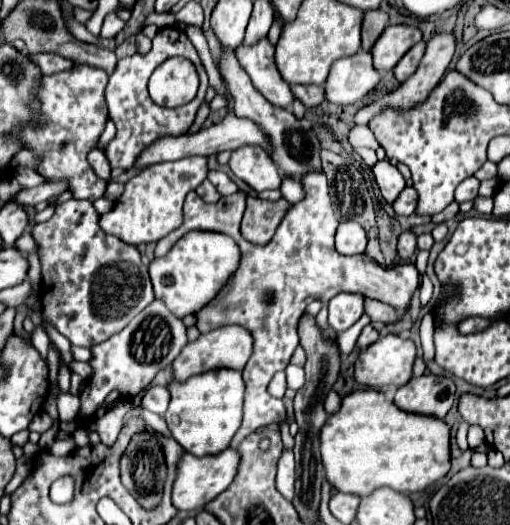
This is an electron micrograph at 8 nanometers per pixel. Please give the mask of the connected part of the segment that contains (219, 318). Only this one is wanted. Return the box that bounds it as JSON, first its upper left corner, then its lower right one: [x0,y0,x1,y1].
[156,172,420,448]

